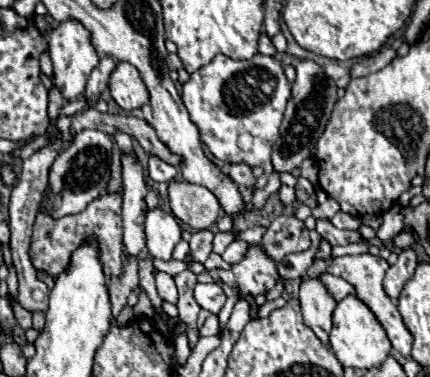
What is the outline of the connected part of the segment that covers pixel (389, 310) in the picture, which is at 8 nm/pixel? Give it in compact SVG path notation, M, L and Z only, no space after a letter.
M362 253L362 255L332 257L332 263L328 265L326 271L328 271L330 275L342 277L342 279L348 281L350 285L354 285L356 297L358 297L362 303L366 303L366 307L376 315L376 319L378 319L380 325L384 327L384 331L386 331L386 335L388 335L392 347L394 347L396 351L400 351L402 355L408 357L408 355L410 355L410 347L412 347L412 335L410 335L410 331L406 329L406 325L404 325L404 321L402 321L402 317L400 317L396 305L392 303L392 299L390 299L390 297L384 293L384 289L382 289L382 279L384 279L388 267L390 267L390 265L388 265L382 257L374 257L374 255L370 255L370 253Z

